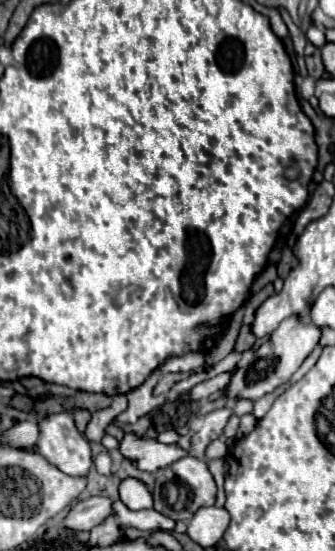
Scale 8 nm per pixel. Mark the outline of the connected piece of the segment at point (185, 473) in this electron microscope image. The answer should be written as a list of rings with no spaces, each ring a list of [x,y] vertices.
[[[186,455],[178,461],[174,461],[170,467],[160,469],[158,473],[154,473],[154,489],[152,489],[152,497],[154,497],[154,509],[166,517],[172,517],[174,521],[188,521],[192,519],[192,515],[200,509],[200,507],[208,507],[214,505],[216,499],[216,485],[214,479],[208,471],[206,461],[196,459],[192,455]]]

